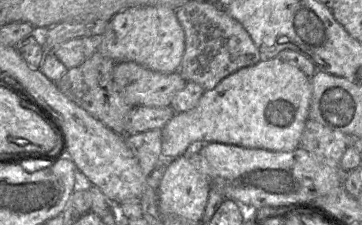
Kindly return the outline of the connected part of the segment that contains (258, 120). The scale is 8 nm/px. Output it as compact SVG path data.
M277 56L260 60L255 65L235 71L222 79L212 90L205 91L193 109L176 113L162 128L162 156L176 158L188 153L197 153L198 147L195 146L213 142L269 151L293 151L299 147L308 119L311 96L310 78L299 68Z

